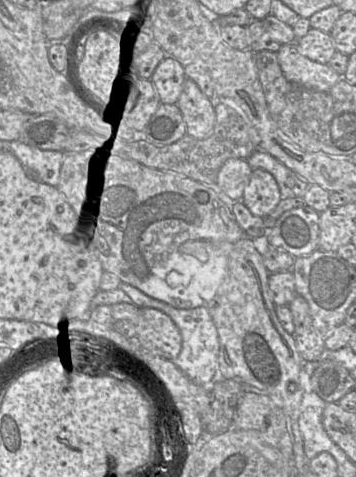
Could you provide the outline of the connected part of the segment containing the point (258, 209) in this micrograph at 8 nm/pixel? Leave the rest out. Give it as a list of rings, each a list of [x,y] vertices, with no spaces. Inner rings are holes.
[[[253,169],[240,201],[253,215],[265,218],[281,200],[280,188],[274,176],[263,169]]]

